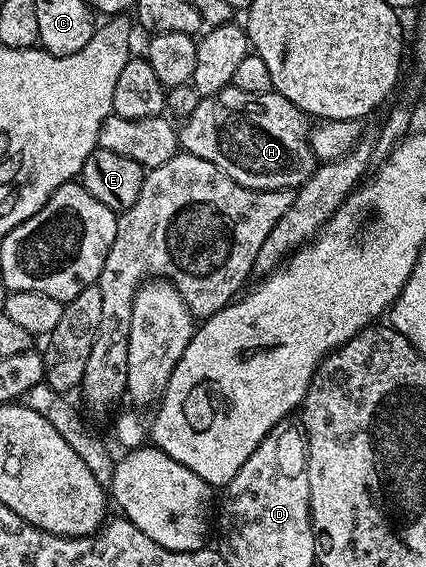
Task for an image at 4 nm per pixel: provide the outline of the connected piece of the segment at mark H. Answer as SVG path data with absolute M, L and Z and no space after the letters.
M230 84L209 98L202 98L190 114L184 115L179 126L179 146L184 153L194 154L219 168L231 180L252 190L293 190L308 180L317 169L318 159L309 147L310 119L295 108L282 94L252 94Z

